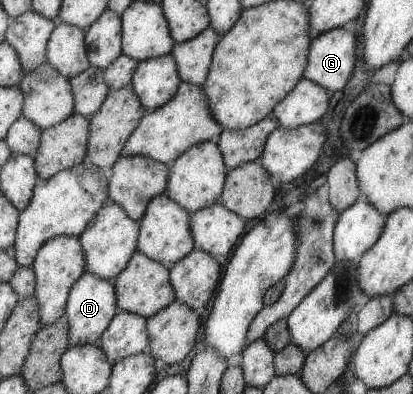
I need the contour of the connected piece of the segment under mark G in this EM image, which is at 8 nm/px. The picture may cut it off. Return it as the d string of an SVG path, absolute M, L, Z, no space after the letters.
M349 27L335 28L315 36L304 77L329 91L345 89L359 61L359 39Z

